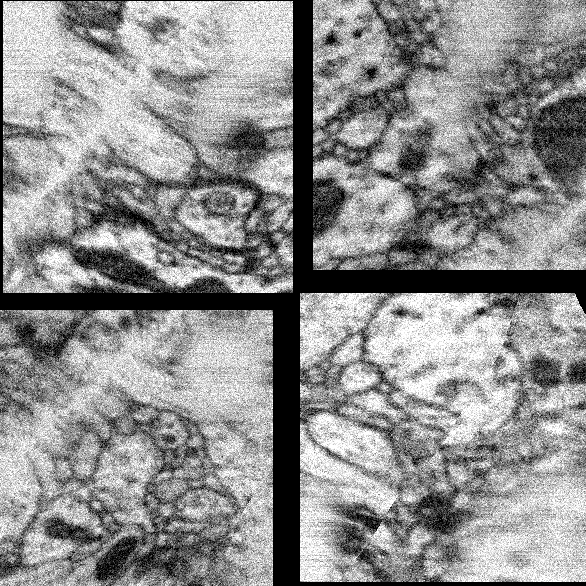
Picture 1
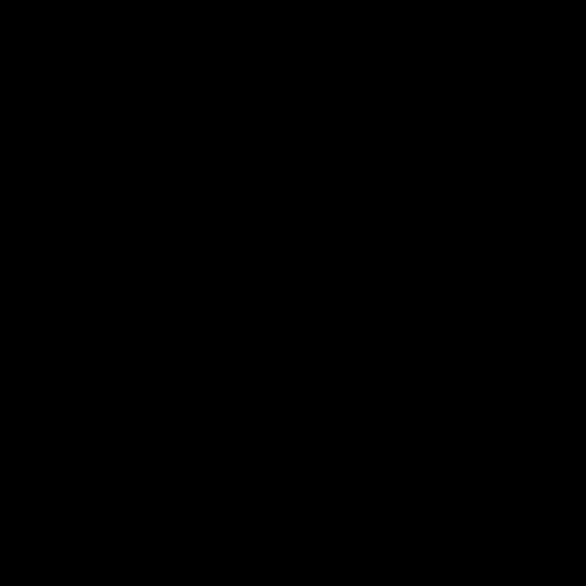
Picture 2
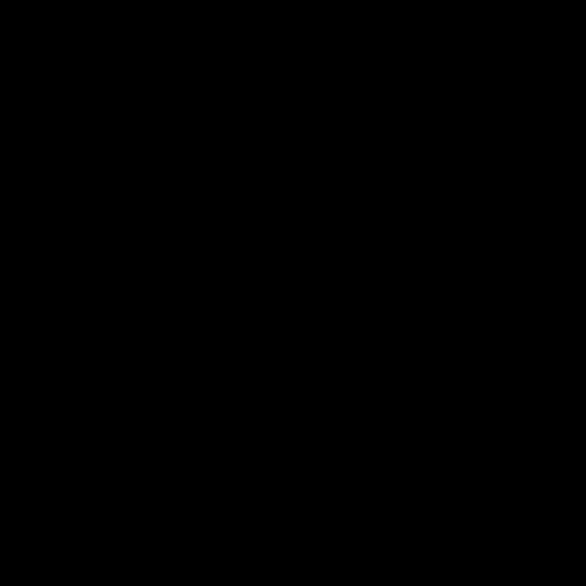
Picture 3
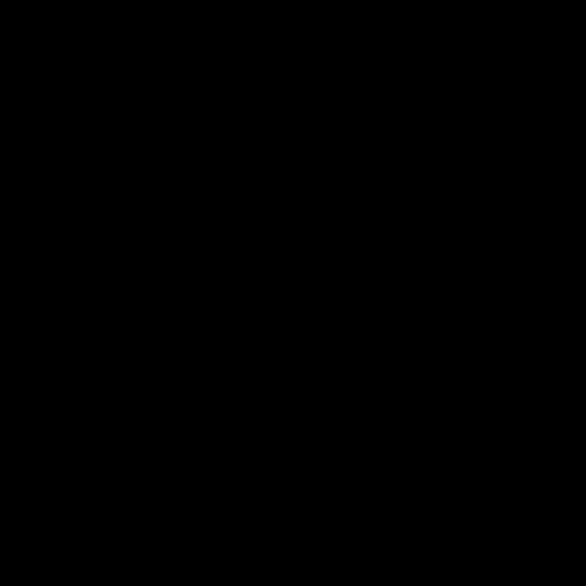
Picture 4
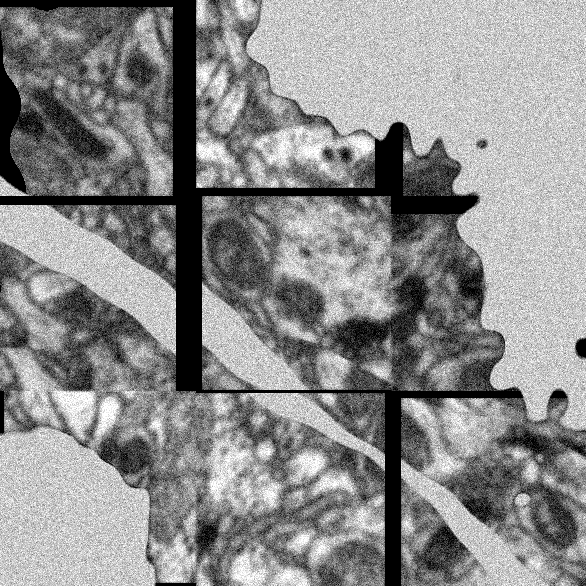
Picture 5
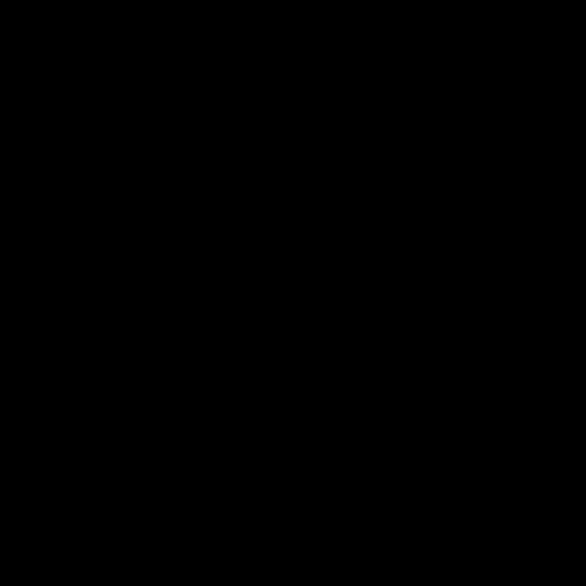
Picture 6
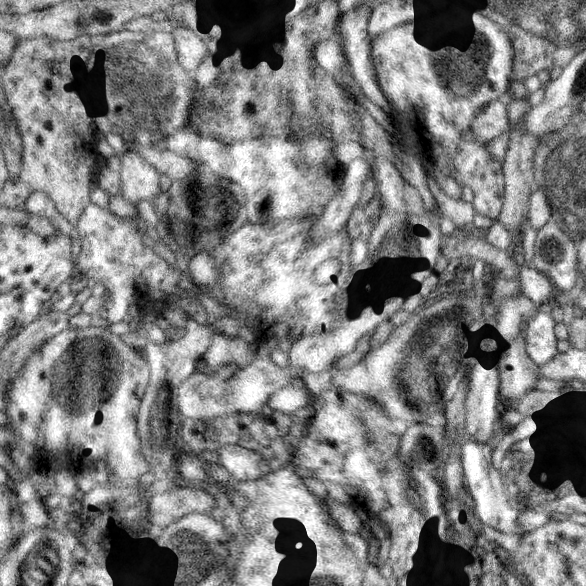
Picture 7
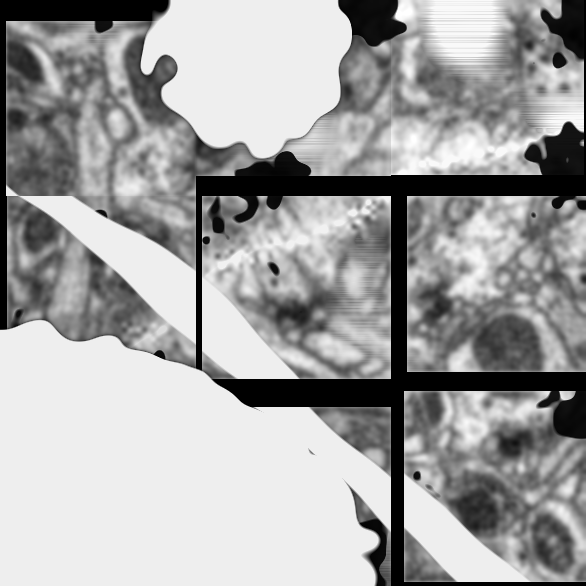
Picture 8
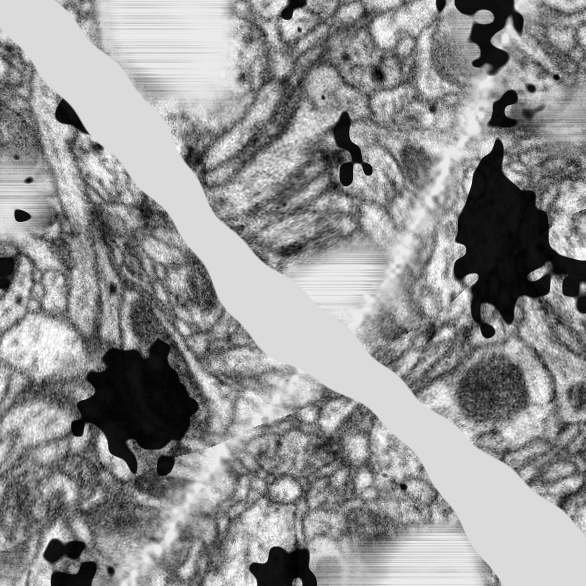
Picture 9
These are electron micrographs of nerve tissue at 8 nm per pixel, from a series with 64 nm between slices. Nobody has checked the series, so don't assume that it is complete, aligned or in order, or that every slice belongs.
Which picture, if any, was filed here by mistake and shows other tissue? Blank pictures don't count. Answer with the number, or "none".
1

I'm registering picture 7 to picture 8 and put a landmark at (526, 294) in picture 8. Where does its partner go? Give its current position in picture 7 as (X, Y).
(76, 318)

